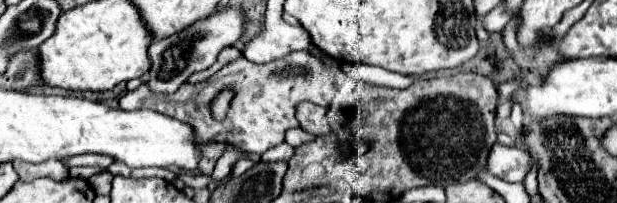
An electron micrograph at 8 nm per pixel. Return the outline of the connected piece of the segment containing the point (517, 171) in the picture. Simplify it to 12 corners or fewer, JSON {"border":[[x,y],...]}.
{"border":[[495,143],[487,171],[505,181],[525,181],[537,159],[521,147]]}

